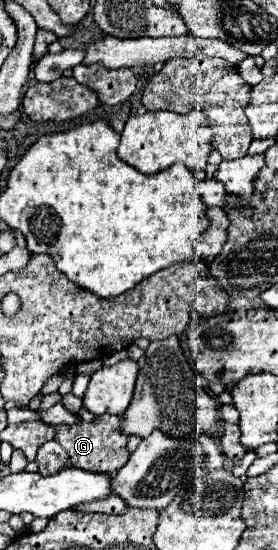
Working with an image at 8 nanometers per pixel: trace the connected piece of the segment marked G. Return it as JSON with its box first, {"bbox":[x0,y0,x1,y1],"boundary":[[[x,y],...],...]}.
{"bbox":[36,414,130,476],"boundary":[[[112,414],[100,416],[98,422],[80,420],[74,426],[64,426],[64,424],[56,426],[54,440],[46,442],[36,454],[36,464],[40,468],[40,474],[48,476],[48,474],[60,472],[62,468],[82,468],[88,472],[112,476],[114,472],[118,472],[118,468],[122,468],[122,464],[130,456],[130,452],[126,450],[128,436],[120,432],[120,426],[122,426],[122,418]]]}

